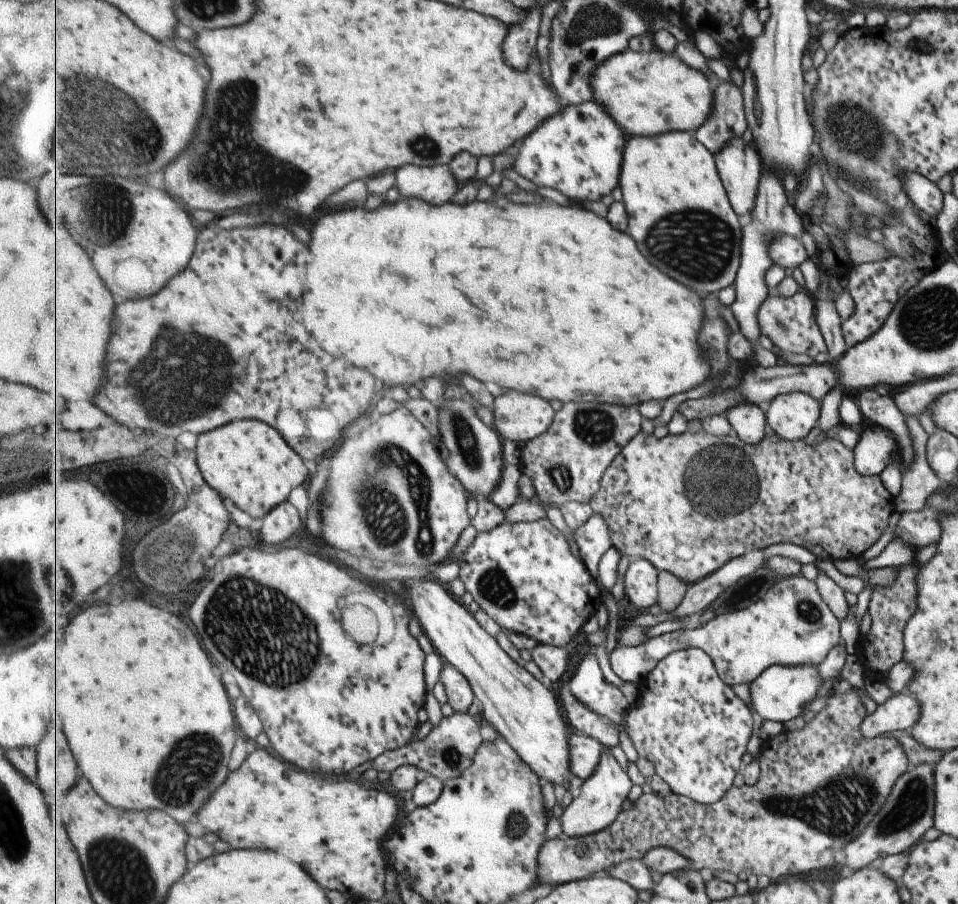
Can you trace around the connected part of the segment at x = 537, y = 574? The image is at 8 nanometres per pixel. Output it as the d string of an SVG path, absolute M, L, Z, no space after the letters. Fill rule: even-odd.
M547 518L521 524L506 520L491 532L478 532L469 550L457 561L459 579L479 608L486 610L502 629L527 634L541 645L565 646L603 606L603 593L564 534Z

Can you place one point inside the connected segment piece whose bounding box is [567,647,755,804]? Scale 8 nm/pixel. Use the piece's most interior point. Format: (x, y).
(692, 726)

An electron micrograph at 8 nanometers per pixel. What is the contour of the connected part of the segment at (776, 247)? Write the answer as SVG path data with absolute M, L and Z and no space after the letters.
M781 234L769 246L769 254L781 268L799 268L809 258L800 236Z

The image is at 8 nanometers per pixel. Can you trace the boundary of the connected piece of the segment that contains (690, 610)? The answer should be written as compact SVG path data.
M757 550L751 552L751 555L745 555L730 560L724 567L713 572L713 574L693 583L683 602L669 614L668 620L684 619L693 615L701 614L708 610L709 606L723 594L725 590L729 591L731 586L735 586L741 578L753 574L755 570L764 567L767 558L762 558L763 552Z

